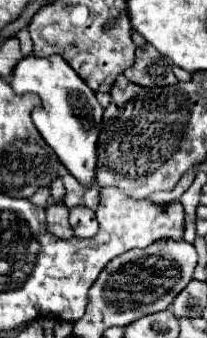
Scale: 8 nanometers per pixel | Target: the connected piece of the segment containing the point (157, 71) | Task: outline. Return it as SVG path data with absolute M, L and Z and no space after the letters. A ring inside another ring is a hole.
M146 44L142 48L136 48L136 60L134 64L124 72L124 76L144 88L154 88L154 86L172 86L176 76L172 74L174 64L170 58L158 54L154 46Z

